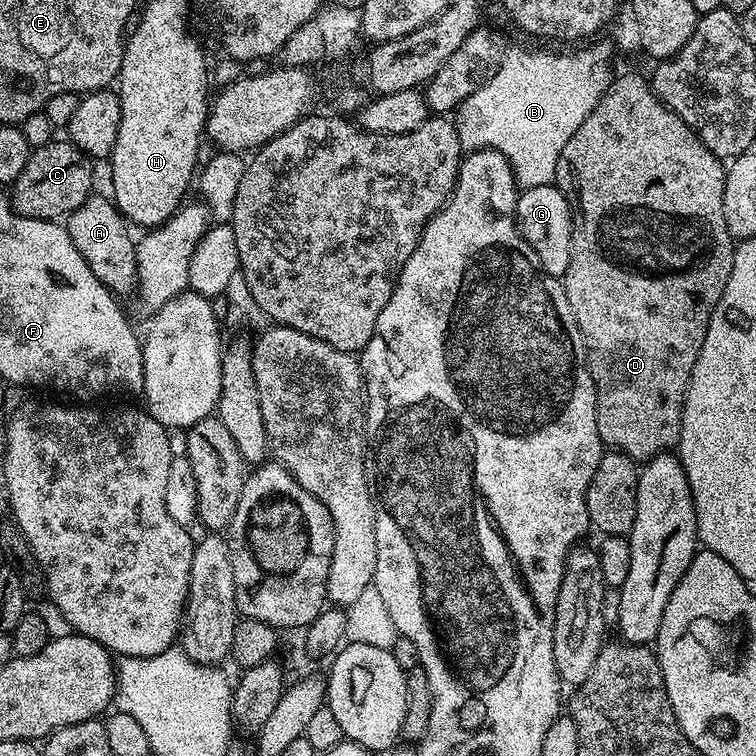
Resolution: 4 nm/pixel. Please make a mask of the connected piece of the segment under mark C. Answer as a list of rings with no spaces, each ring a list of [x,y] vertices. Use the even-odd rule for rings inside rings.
[[[64,138],[52,140],[41,148],[33,147],[26,170],[10,185],[12,209],[26,218],[39,220],[59,221],[71,215],[93,193],[91,164],[89,157]]]

